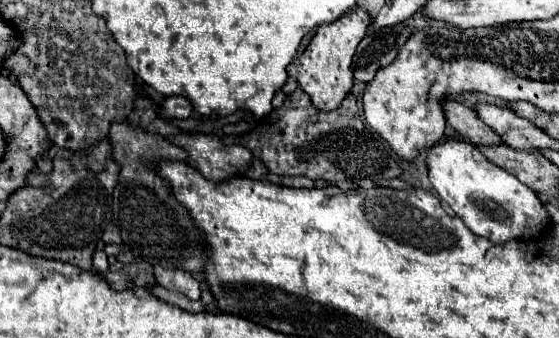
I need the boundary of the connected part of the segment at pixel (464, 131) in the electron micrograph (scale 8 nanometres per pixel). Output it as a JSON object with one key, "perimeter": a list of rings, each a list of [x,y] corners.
{"perimeter":[[[445,101],[443,109],[447,121],[463,135],[463,139],[471,141],[473,145],[485,145],[485,147],[503,145],[499,135],[491,127],[487,127],[469,107],[455,101]]]}

